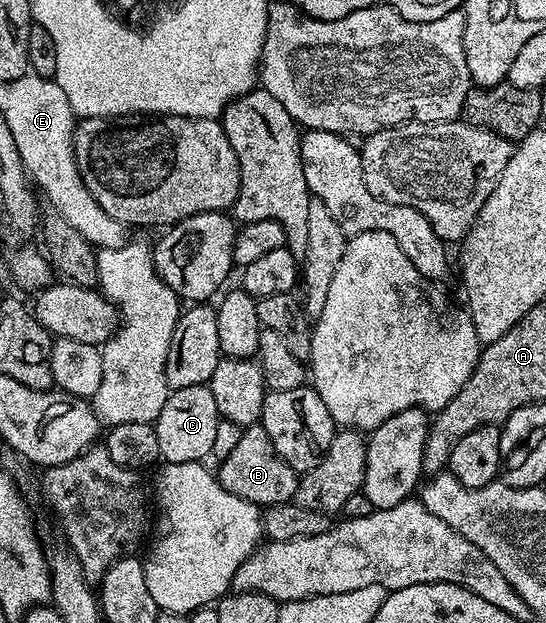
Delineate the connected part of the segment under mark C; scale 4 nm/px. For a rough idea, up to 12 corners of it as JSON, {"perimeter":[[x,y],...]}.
{"perimeter":[[208,384],[174,388],[155,422],[165,464],[201,462],[219,417]]}

